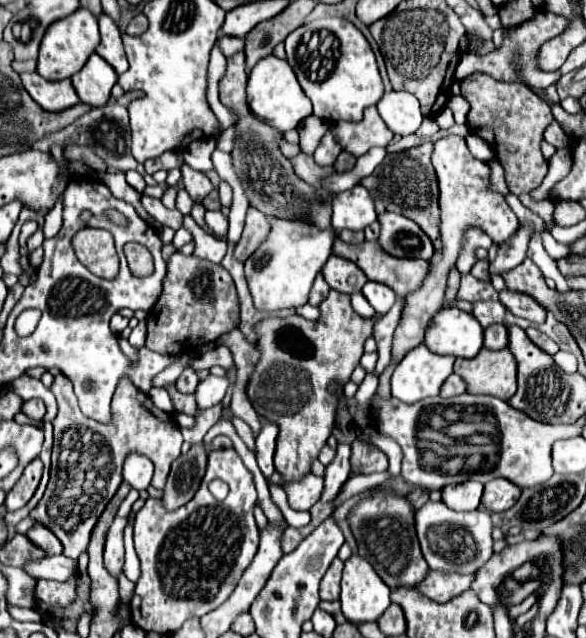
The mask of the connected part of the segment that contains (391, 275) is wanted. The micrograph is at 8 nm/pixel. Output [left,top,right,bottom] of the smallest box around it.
[332,236,430,296]

